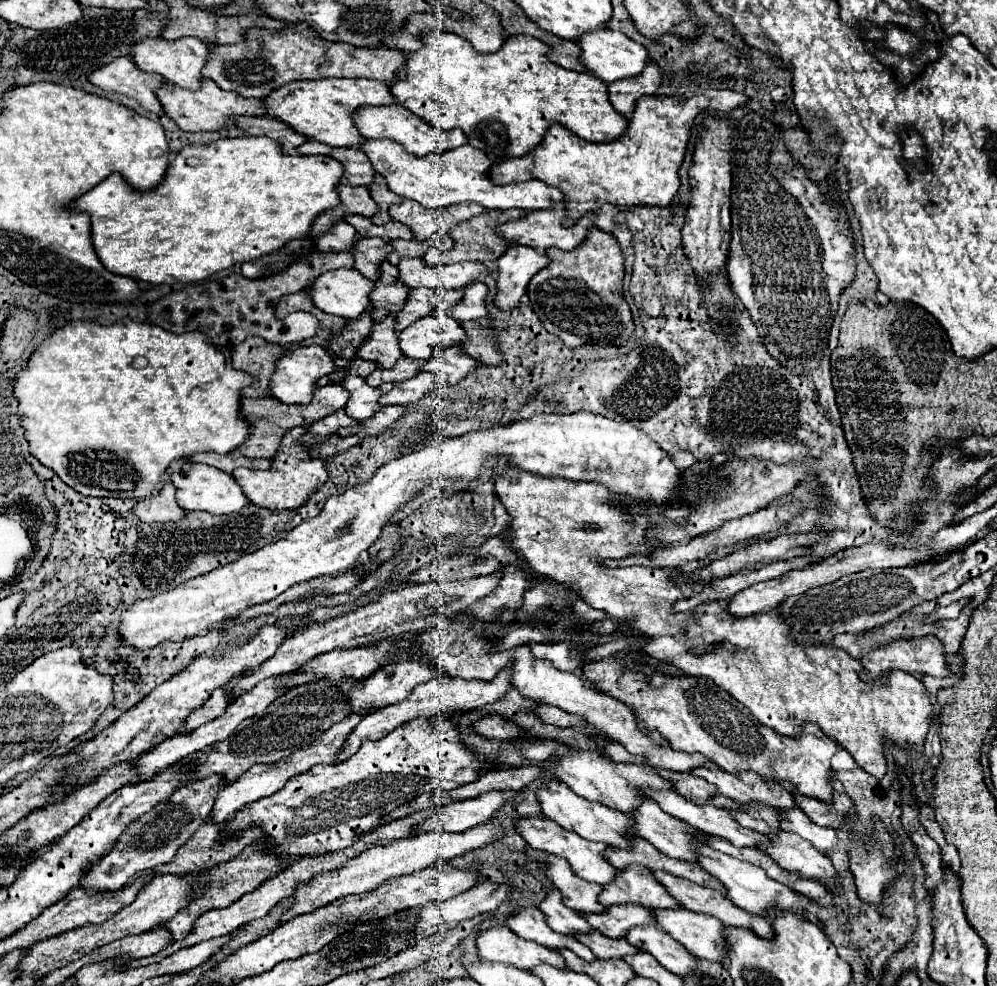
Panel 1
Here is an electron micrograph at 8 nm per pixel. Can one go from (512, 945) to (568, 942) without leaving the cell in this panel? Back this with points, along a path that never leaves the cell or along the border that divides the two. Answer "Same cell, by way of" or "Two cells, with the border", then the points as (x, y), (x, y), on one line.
Two cells, with the border (505, 926), (509, 928), (509, 931), (514, 932), (514, 934), (517, 934), (524, 940), (534, 941), (546, 948), (557, 950)

